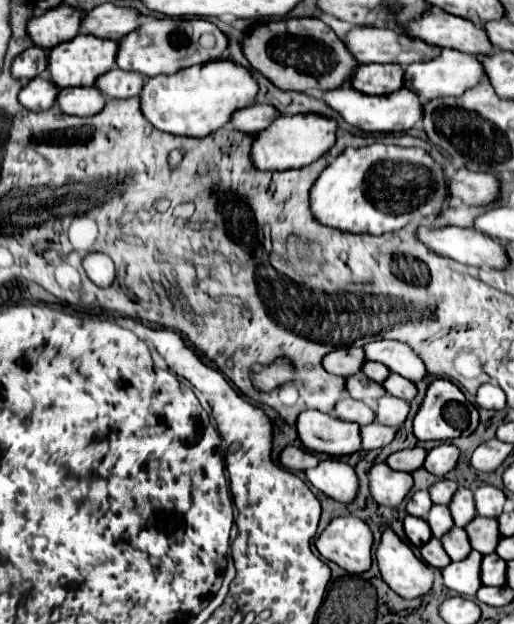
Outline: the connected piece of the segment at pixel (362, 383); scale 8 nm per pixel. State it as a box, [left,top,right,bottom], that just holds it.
[346,373,382,405]

